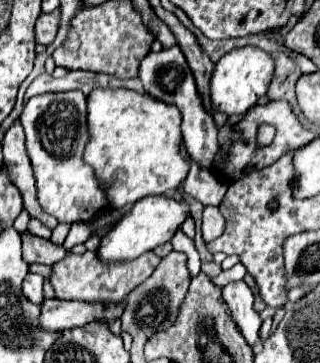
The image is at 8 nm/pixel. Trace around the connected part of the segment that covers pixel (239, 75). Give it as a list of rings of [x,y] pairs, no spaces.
[[[250,45],[230,51],[216,63],[216,69],[210,81],[210,97],[212,97],[214,109],[228,117],[244,115],[252,105],[256,105],[260,97],[266,95],[272,75],[274,75],[274,63],[266,51]]]

